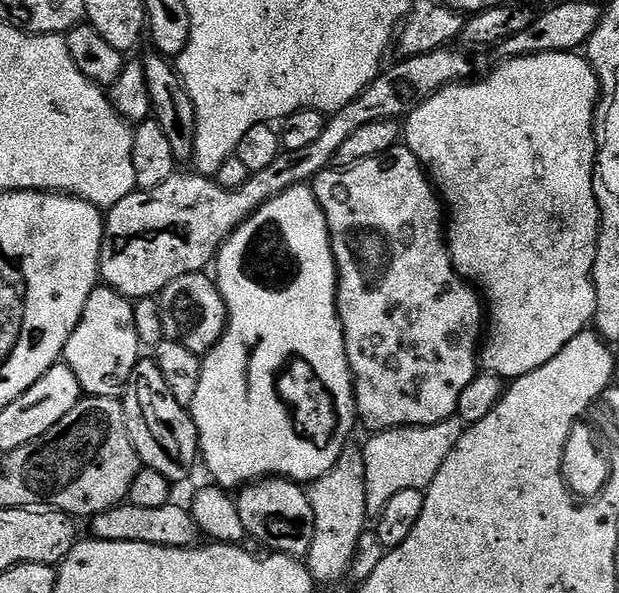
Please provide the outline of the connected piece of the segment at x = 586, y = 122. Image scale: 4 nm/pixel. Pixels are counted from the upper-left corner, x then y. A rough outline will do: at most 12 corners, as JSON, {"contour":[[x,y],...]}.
{"contour":[[579,52],[408,114],[453,267],[515,379],[596,316]]}

